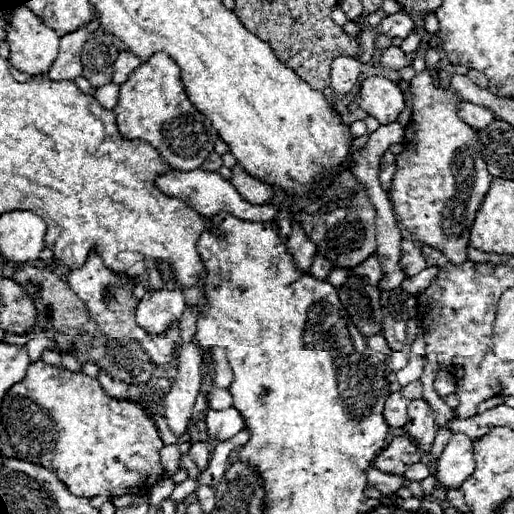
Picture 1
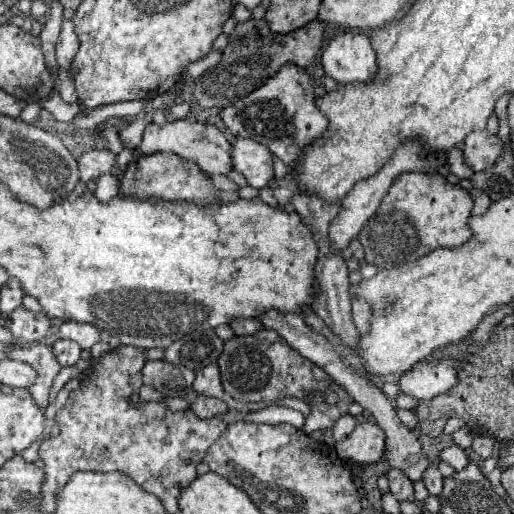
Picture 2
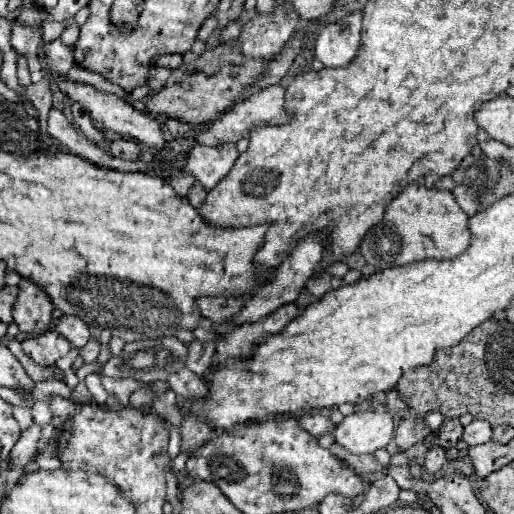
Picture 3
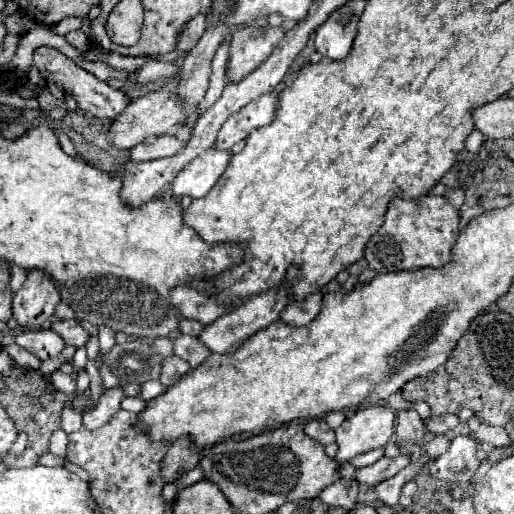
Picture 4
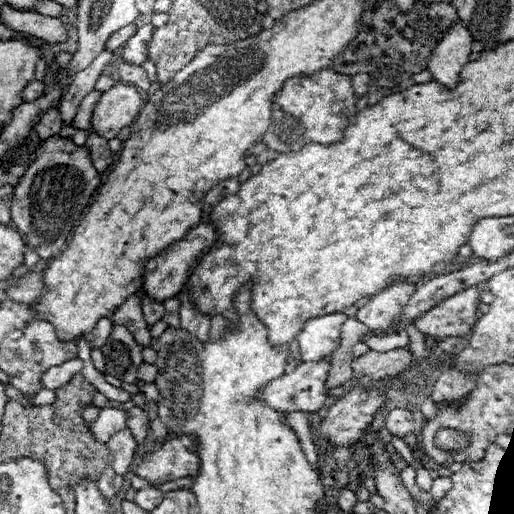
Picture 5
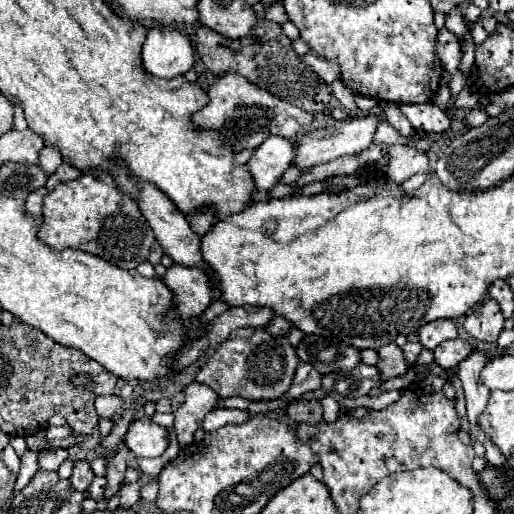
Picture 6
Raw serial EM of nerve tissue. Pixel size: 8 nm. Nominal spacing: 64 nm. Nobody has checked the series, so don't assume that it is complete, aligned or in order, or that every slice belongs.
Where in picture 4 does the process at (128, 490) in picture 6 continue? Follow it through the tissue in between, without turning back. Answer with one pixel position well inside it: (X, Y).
(260, 475)

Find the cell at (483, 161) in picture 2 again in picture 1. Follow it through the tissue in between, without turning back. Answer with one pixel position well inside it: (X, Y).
(68, 64)

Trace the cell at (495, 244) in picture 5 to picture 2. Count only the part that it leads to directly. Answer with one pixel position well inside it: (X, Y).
(349, 59)

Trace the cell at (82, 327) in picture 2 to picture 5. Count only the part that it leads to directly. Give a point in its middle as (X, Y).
(138, 423)

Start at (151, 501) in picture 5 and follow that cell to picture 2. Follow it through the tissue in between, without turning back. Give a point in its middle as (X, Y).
(11, 295)

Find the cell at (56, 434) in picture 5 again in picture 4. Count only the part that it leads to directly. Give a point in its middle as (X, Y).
(35, 406)

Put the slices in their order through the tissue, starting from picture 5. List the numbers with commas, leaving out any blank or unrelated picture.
5, 4, 3, 1, 6, 2

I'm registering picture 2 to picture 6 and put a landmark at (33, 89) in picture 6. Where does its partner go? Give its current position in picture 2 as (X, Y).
(480, 89)

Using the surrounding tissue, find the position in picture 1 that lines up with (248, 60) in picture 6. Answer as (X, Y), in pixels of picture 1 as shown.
(53, 308)

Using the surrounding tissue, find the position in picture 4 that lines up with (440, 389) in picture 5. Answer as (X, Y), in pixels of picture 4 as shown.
(173, 47)

